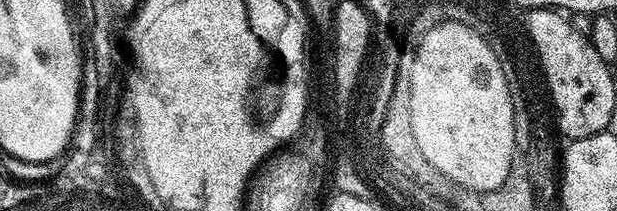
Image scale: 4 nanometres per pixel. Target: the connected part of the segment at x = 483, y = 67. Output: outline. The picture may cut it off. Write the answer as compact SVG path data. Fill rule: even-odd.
M445 21L432 28L427 28L424 31L424 40L416 48L412 70L411 106L415 110L415 137L417 137L417 146L423 147L424 154L431 156L431 161L439 164L441 171L447 172L448 178L463 180L463 184L471 184L471 188L495 188L495 184L499 184L499 180L503 180L503 176L507 176L511 169L514 154L513 98L507 93L507 84L503 84L503 73L499 73L494 58L490 57L489 53L483 48L484 39L485 37L478 33L477 30L467 25L462 25L461 22Z

